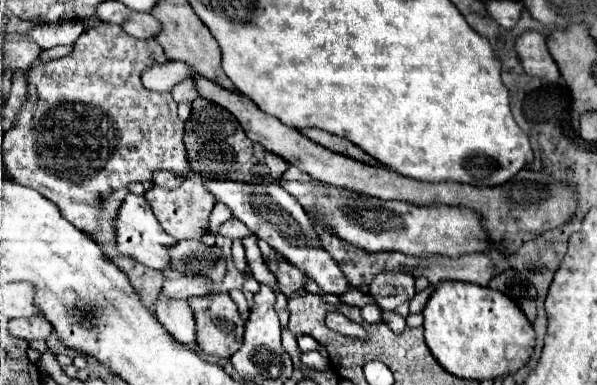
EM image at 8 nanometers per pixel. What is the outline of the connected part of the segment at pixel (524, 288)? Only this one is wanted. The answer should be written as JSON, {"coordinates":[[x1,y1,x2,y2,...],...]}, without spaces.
{"coordinates":[[508,268,508,270,500,272,498,276,494,276,492,282,488,282,488,288,502,290,506,296,510,296,522,308,522,312,528,316,528,320,534,322,534,318,536,318,536,288,520,272]]}

